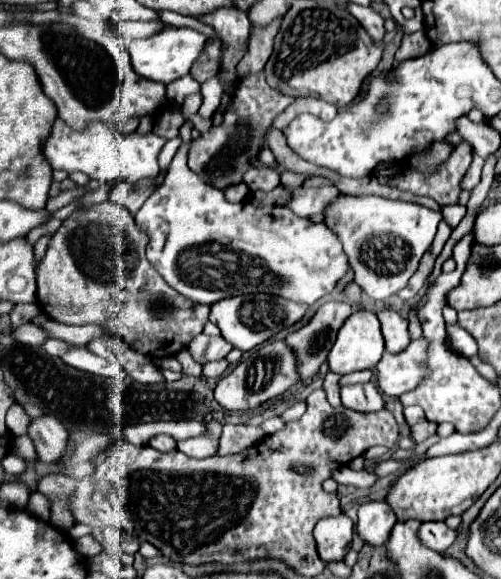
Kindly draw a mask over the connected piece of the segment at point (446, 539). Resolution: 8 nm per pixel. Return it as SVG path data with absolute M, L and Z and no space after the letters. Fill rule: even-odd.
M427 521L427 523L421 523L417 537L425 547L441 553L455 541L457 533L449 529L443 521Z

